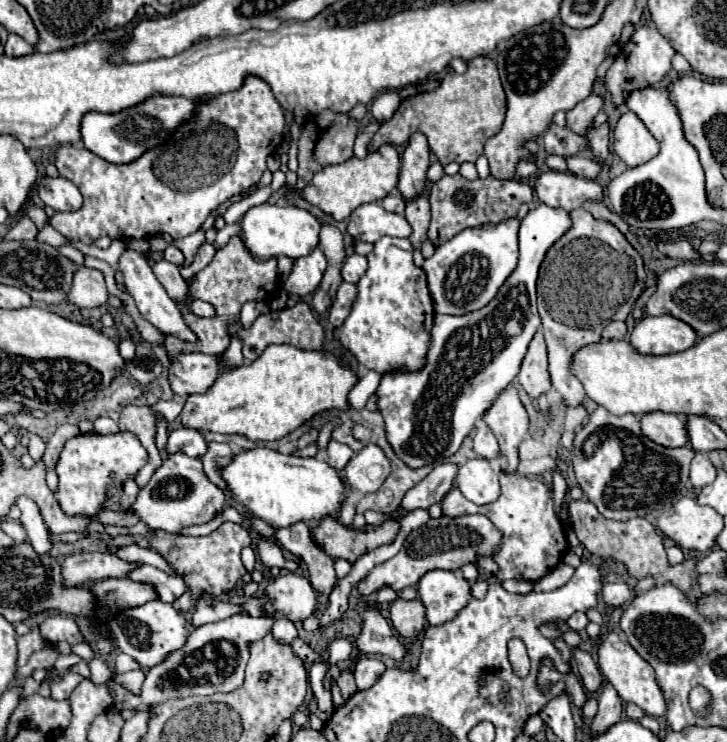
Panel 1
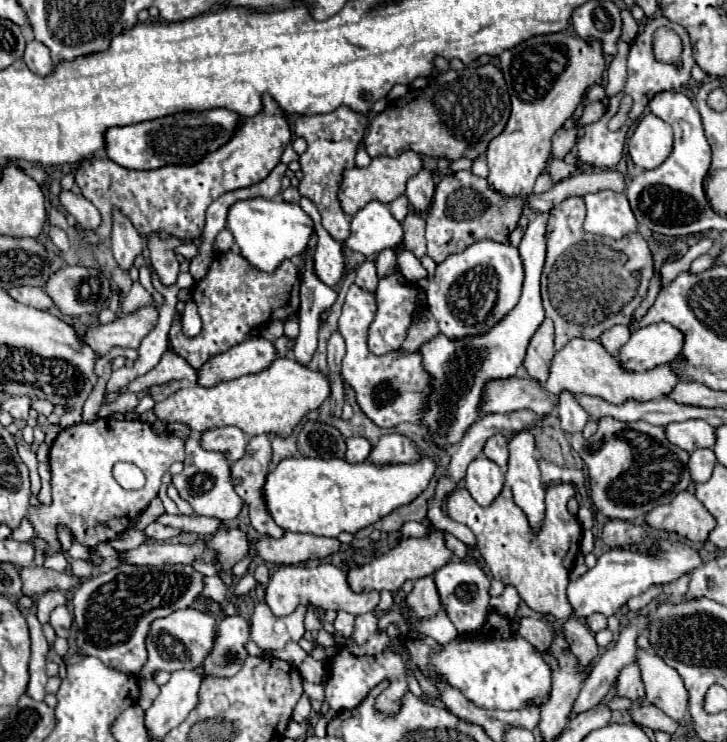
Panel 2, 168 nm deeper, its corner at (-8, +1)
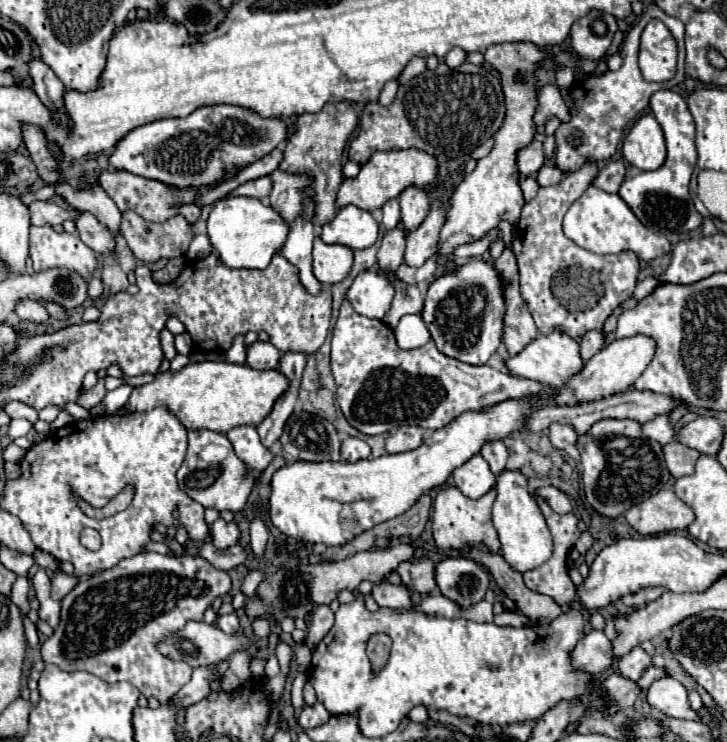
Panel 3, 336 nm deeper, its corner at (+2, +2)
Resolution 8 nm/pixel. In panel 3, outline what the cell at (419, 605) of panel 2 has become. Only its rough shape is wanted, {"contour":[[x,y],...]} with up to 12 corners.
{"contour":[[402,562],[398,574],[410,592],[432,594],[434,562]]}

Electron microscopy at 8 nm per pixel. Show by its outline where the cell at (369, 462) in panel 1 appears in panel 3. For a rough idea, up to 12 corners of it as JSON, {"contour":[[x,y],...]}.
{"contour":[[402,426],[386,438],[386,452],[398,454],[422,444],[422,428]]}

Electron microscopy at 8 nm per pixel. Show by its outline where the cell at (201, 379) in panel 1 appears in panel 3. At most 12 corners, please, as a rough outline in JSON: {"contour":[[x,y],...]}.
{"contour":[[270,342],[246,348],[246,366],[256,370],[278,368],[280,350]]}

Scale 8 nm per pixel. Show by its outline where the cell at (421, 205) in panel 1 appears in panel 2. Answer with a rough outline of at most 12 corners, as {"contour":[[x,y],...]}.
{"contour":[[412,211],[402,225],[400,245],[416,257],[426,255],[426,223]]}

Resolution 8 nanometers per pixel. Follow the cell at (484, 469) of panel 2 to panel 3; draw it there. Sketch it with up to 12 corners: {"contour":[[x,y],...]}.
{"contour":[[476,454],[452,472],[468,498],[484,496],[496,482]]}

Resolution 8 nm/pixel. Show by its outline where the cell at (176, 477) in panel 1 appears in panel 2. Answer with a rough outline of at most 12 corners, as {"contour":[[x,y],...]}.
{"contour":[[186,439],[184,471],[172,477],[198,515],[232,521],[244,507],[230,461]]}

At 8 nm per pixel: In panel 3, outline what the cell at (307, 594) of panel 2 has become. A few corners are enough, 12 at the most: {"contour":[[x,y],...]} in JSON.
{"contour":[[390,582],[374,584],[372,596],[378,606],[412,608],[406,586]]}

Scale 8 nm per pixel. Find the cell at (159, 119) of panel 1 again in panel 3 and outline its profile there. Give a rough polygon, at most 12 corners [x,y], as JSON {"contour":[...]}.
{"contour":[[202,106],[118,140],[108,162],[206,188],[286,140],[248,108]]}

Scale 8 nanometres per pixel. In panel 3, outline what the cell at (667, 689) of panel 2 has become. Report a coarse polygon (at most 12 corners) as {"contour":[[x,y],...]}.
{"contour":[[670,676],[654,680],[646,700],[662,714],[700,720],[686,688]]}

